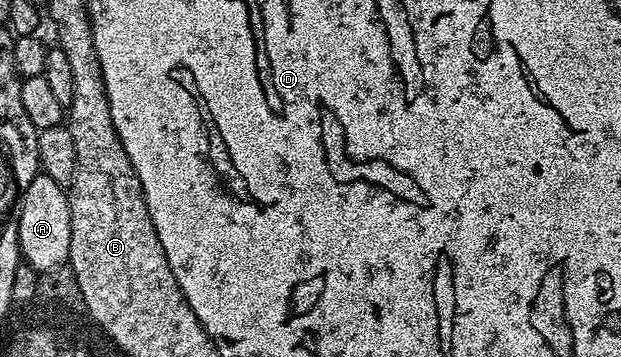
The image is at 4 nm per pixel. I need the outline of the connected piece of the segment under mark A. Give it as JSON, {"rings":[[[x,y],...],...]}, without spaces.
{"rings":[[[45,174],[28,182],[18,205],[18,251],[38,274],[61,269],[70,258],[70,198],[67,189]]]}

